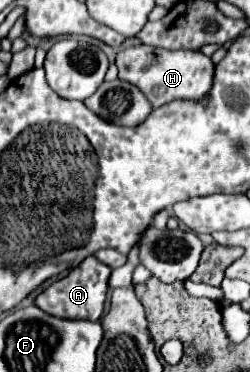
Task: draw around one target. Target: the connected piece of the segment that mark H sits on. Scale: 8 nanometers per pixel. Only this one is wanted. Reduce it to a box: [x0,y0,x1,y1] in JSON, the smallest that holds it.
[117,46,215,108]

